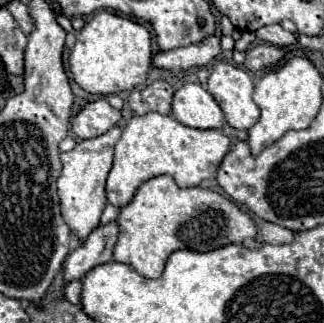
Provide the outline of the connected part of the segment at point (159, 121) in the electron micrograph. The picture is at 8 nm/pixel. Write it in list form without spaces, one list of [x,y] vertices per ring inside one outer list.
[[[135,115],[125,125],[115,145],[115,161],[107,177],[107,201],[115,207],[127,205],[137,187],[157,175],[173,177],[179,187],[195,187],[205,179],[215,179],[217,167],[229,151],[229,145],[229,137],[219,129],[193,129],[179,123],[173,115]]]

